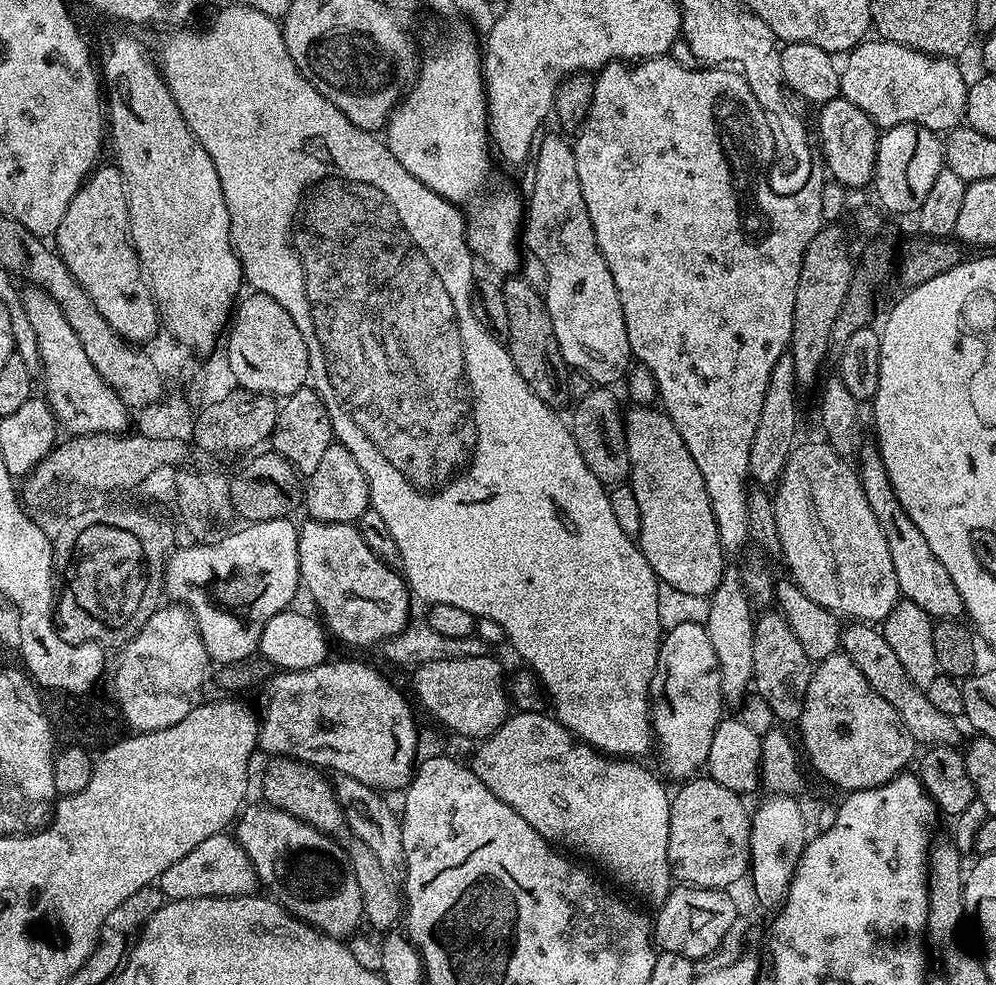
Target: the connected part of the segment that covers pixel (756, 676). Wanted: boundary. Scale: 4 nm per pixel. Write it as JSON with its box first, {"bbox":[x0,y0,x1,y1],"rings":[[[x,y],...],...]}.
{"bbox":[752,610,814,721],"rings":[[[778,610],[764,612],[755,617],[754,630],[754,666],[752,678],[755,695],[766,698],[770,710],[777,721],[799,721],[802,706],[806,698],[806,686],[810,686],[810,678],[814,667],[806,650],[802,650],[802,642],[794,638],[794,630],[786,622],[784,615]]]}

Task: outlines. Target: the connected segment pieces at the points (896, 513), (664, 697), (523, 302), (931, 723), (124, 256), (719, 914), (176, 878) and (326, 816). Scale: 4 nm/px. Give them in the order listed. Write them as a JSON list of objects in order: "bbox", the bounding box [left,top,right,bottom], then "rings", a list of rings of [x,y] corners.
[{"bbox":[859,446,963,621],"rings":[[[875,446],[861,447],[859,460],[862,490],[866,490],[866,502],[870,502],[870,510],[874,510],[878,526],[882,526],[886,534],[886,546],[890,546],[890,558],[894,562],[894,575],[898,578],[901,597],[922,606],[922,610],[937,621],[963,617],[962,594],[958,594],[954,578],[946,574],[946,566],[938,562],[934,550],[930,550],[926,538],[922,538],[922,530],[918,530],[918,526],[914,526],[912,519],[902,510],[902,502],[898,502],[898,494],[894,494],[894,486],[890,486],[880,451]]]},{"bbox":[650,622,726,782],"rings":[[[682,622],[682,626],[674,626],[663,633],[650,696],[654,752],[660,755],[663,775],[673,776],[676,782],[687,781],[707,765],[710,741],[726,709],[718,654],[714,654],[705,625]]]},{"bbox":[503,274,569,406],"rings":[[[512,274],[503,281],[506,298],[506,314],[510,317],[510,334],[506,337],[506,347],[518,374],[527,382],[528,387],[542,398],[542,402],[559,406],[569,399],[567,378],[568,363],[558,350],[558,338],[554,338],[554,322],[550,322],[550,310],[544,301],[544,293],[530,286],[520,274]]]},{"bbox":[841,622,960,747],"rings":[[[852,622],[841,631],[841,651],[862,671],[863,677],[874,687],[874,692],[885,698],[895,708],[904,728],[917,744],[923,746],[946,745],[955,747],[960,738],[957,719],[946,715],[930,703],[927,693],[917,687],[906,674],[902,662],[895,657],[883,631],[864,622]]]},{"bbox":[54,166,162,346],"rings":[[[116,166],[99,168],[97,167],[85,179],[78,194],[74,194],[70,206],[66,206],[66,215],[62,217],[54,237],[54,250],[62,258],[66,270],[74,274],[82,290],[86,290],[86,294],[94,302],[99,319],[105,320],[130,345],[141,346],[140,344],[146,343],[147,340],[154,339],[156,331],[161,331],[162,321],[158,315],[156,299],[153,298],[152,290],[146,283],[146,273],[141,268],[136,250],[130,243],[128,192],[125,190],[124,176]]]},{"bbox":[654,886,738,962],"rings":[[[676,886],[659,905],[660,913],[654,916],[654,940],[663,951],[672,951],[674,954],[684,955],[693,962],[711,957],[717,951],[723,938],[730,930],[730,924],[738,917],[736,904],[728,897],[727,891],[718,888],[693,888],[691,886]]]},{"bbox":[158,832,257,900],"rings":[[[219,832],[206,842],[198,842],[190,854],[182,854],[174,866],[159,878],[158,887],[168,900],[206,898],[207,896],[251,896],[257,891],[256,871],[235,835]]]},{"bbox":[263,758,345,838],"rings":[[[276,758],[264,772],[263,799],[274,808],[288,812],[294,818],[314,826],[333,838],[339,837],[345,831],[344,812],[336,802],[333,785],[324,781],[325,773],[321,769],[304,764],[301,760],[291,758]]]}]

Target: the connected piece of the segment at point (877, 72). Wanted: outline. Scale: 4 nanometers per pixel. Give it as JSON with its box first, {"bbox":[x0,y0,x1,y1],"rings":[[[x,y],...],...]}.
{"bbox":[840,38,969,133],"rings":[[[883,38],[872,39],[861,40],[843,57],[840,96],[863,110],[877,129],[887,130],[909,119],[908,96],[920,96],[916,100],[915,119],[931,132],[947,133],[965,119],[969,81],[964,80],[955,59],[928,56]]]}

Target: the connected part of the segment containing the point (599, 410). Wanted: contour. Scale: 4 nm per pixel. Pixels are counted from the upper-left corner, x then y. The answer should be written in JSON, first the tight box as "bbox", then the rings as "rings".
{"bbox":[570,386,630,486],"rings":[[[608,386],[593,387],[592,392],[586,394],[575,405],[576,413],[570,419],[570,431],[586,466],[605,486],[623,485],[630,476],[630,458],[628,457],[628,447],[626,446],[626,434],[624,433],[624,412],[620,408],[620,400],[615,396],[613,389]]]}

